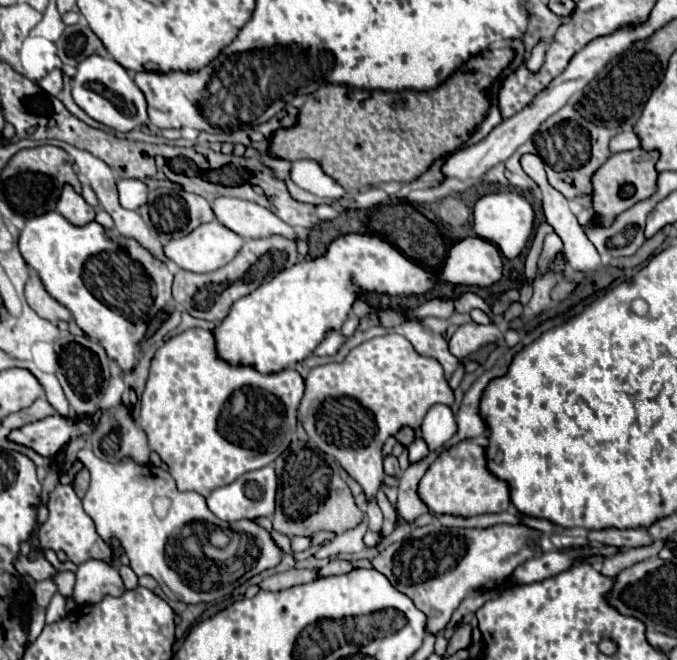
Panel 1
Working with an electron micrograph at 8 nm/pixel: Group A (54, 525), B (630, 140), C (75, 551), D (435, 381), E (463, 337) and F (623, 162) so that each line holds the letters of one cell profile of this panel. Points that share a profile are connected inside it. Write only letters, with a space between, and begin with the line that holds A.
A C
B
D
E
F

